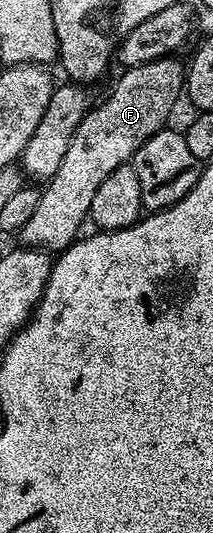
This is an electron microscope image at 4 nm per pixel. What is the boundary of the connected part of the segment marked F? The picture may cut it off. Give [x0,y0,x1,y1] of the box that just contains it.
[20,56,186,252]

